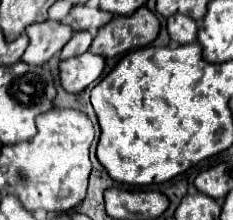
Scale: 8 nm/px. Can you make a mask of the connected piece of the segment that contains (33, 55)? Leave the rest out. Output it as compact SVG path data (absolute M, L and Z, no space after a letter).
M44 20L40 24L30 24L26 28L30 44L22 56L32 66L46 64L54 54L58 54L66 42L72 38L72 28L62 22Z

